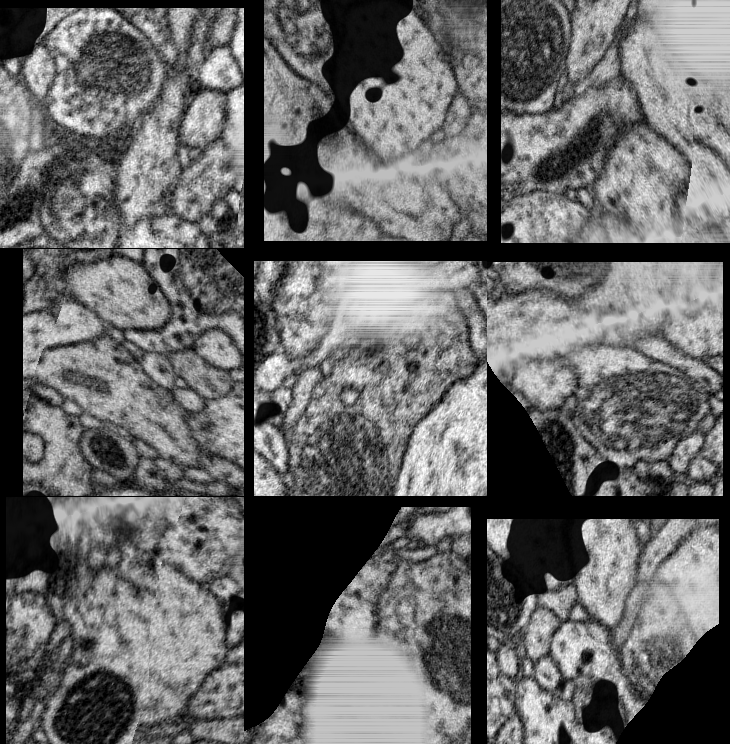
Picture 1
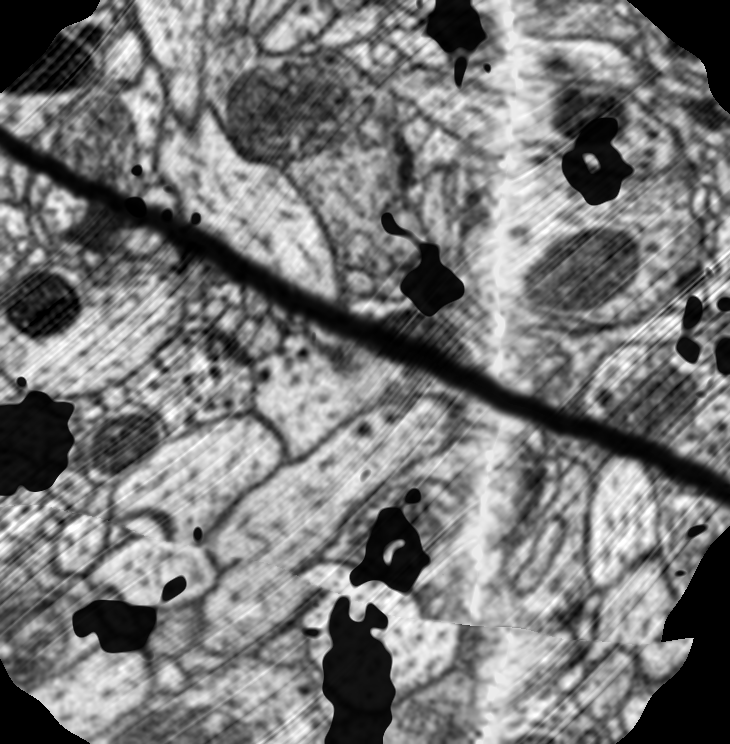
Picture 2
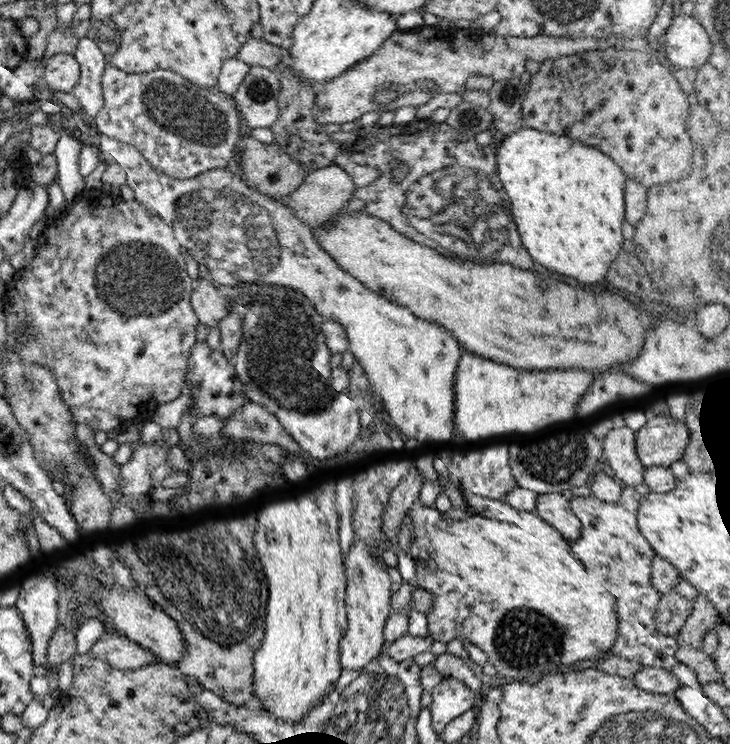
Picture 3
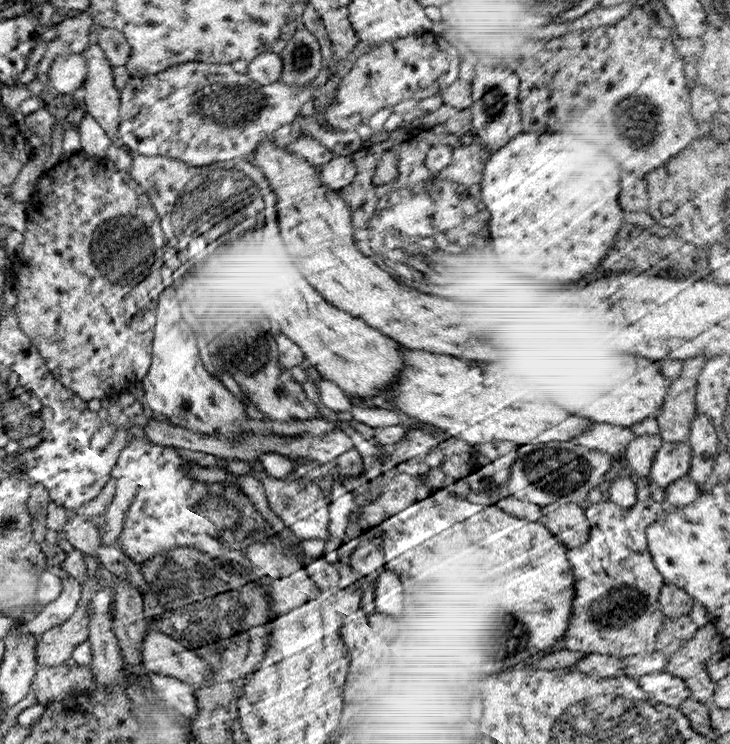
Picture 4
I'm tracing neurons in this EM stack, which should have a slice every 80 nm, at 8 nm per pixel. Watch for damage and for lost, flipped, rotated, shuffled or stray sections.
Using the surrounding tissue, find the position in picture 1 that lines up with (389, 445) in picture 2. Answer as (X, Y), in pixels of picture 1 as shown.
(645, 57)

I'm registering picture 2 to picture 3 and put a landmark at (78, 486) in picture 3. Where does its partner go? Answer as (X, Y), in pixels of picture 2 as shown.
(463, 112)

